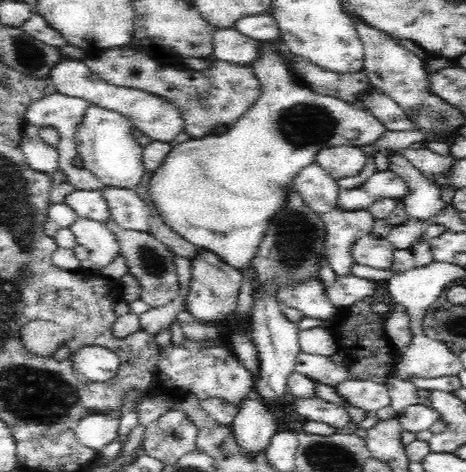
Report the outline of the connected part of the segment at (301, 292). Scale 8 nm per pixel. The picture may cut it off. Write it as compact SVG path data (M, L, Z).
M313 279L301 288L294 286L282 290L280 297L282 297L282 303L288 303L289 307L299 309L307 316L333 321L334 315L337 315L337 308L332 306L323 290L321 281Z

